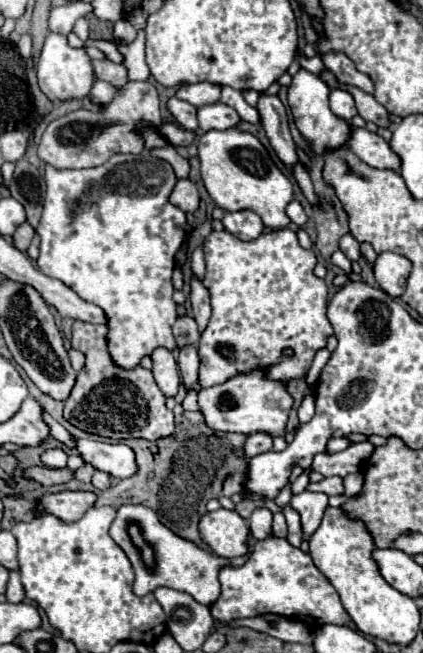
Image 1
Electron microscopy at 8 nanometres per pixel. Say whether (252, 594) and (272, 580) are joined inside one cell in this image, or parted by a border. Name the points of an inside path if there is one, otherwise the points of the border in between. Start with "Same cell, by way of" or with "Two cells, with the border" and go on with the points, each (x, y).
Same cell, by way of (256, 594)

